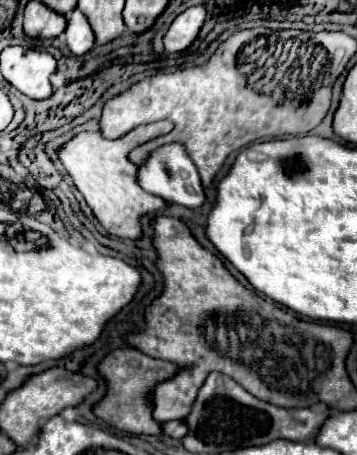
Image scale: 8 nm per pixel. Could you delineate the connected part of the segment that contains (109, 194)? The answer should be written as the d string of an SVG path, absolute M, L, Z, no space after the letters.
M153 122L153 124L137 126L135 130L127 132L125 136L121 136L117 140L107 140L101 136L101 132L79 132L59 148L57 156L59 156L61 164L73 178L77 190L81 192L81 196L93 210L95 218L101 222L101 226L111 236L133 238L133 240L139 238L141 236L139 218L147 212L167 206L165 200L159 200L159 196L151 196L149 192L143 192L135 184L137 166L127 160L127 154L135 146L139 146L151 138L157 138L161 134L167 134L169 130L171 130L169 122Z

